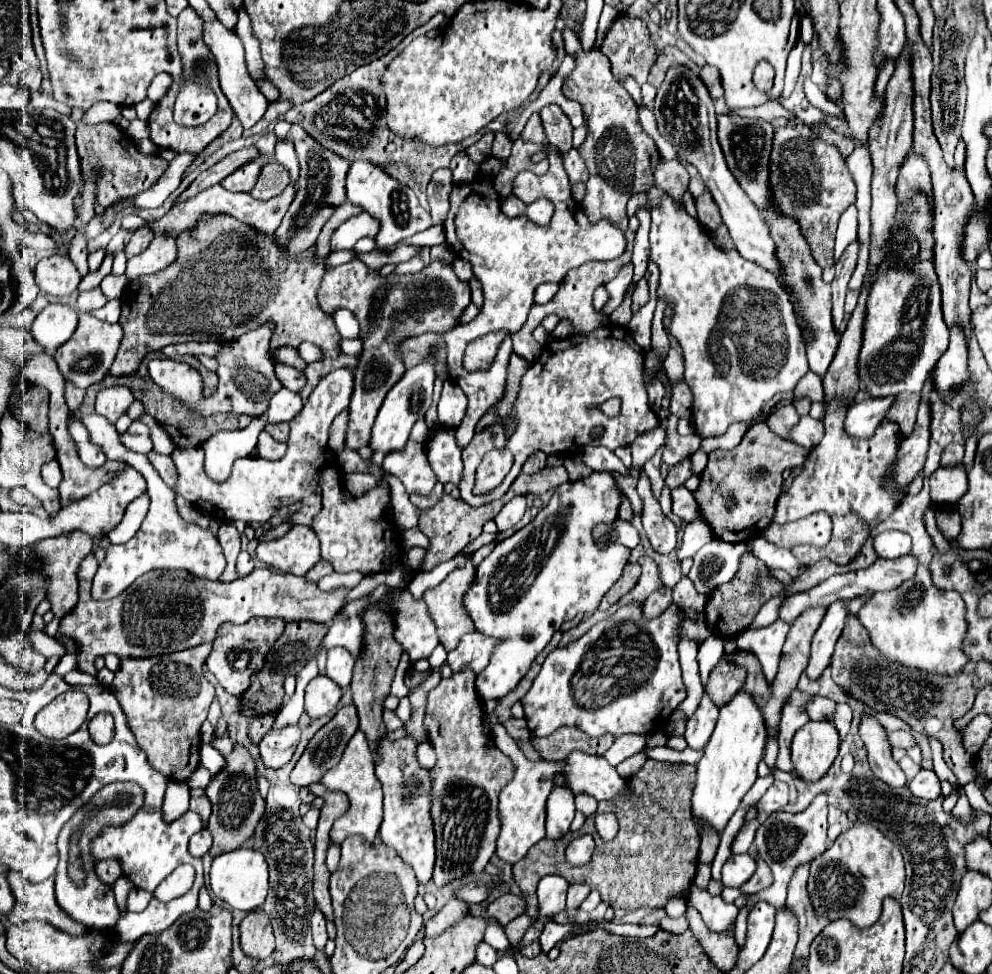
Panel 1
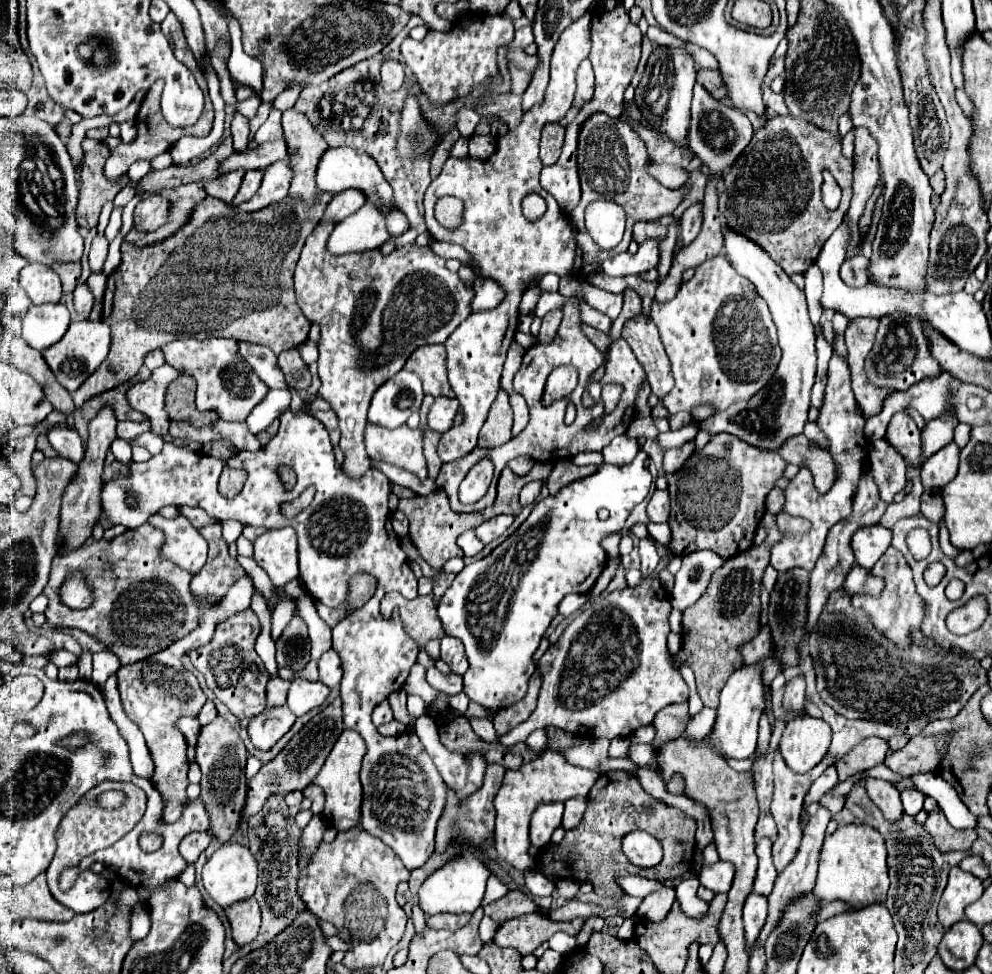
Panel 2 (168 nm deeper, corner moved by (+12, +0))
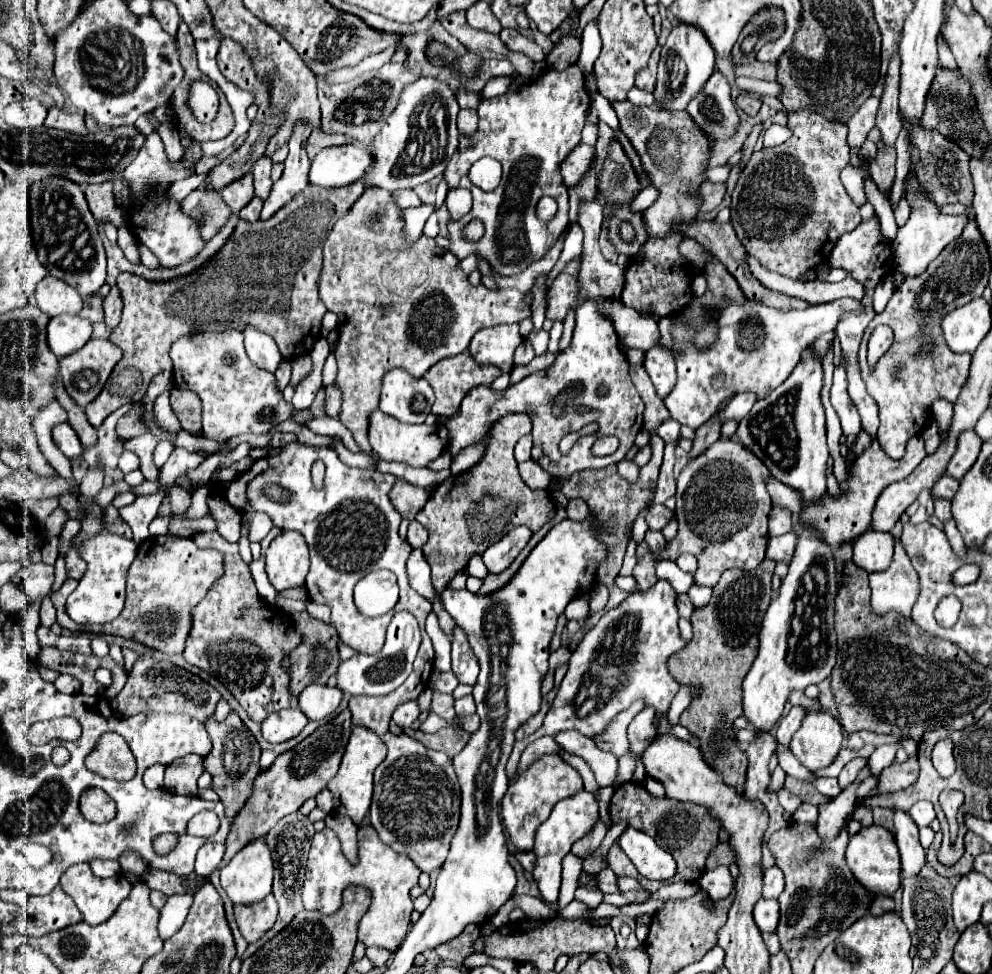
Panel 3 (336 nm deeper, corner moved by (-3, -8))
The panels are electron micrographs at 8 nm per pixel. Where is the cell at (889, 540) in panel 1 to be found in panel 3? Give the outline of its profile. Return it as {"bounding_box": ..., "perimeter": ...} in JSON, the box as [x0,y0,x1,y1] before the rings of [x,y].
{"bounding_box":[854,531,894,573],"perimeter":[[[866,531],[854,539],[854,563],[868,573],[886,571],[894,555],[894,535]]]}

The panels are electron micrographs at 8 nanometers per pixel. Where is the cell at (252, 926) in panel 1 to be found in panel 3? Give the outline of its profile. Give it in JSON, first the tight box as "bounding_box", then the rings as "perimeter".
{"bounding_box":[234,895,278,943],"perimeter":[[[268,895],[268,899],[262,899],[252,907],[240,907],[240,905],[234,907],[236,923],[248,943],[256,943],[266,931],[274,927],[276,913],[278,913],[278,905],[274,895]]]}

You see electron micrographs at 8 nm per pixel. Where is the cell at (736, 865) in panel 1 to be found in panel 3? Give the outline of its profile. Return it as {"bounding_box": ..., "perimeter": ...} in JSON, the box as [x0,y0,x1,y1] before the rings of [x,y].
{"bounding_box":[698,867,734,901],"perimeter":[[[716,867],[712,871],[704,871],[704,875],[700,877],[698,885],[702,889],[706,889],[706,893],[714,901],[720,901],[720,899],[726,899],[732,893],[734,879],[732,879],[728,867]]]}

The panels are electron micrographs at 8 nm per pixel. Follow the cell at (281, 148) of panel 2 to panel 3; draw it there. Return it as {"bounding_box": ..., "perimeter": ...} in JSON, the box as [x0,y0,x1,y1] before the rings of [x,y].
{"bounding_box":[306,131,352,159],"perimeter":[[[316,131],[316,133],[310,133],[310,137],[306,139],[306,153],[308,153],[310,159],[314,159],[322,149],[346,145],[350,141],[352,139],[348,139],[344,135],[330,135],[330,133],[324,133],[324,131]]]}

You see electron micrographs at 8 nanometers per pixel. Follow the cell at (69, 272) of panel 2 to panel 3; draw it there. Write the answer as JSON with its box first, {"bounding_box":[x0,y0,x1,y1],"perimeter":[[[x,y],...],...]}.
{"bounding_box":[80,295,104,323],"perimeter":[[[88,295],[84,297],[84,307],[80,311],[80,317],[96,323],[96,321],[102,321],[104,319],[104,311],[102,311],[102,297],[100,295]]]}

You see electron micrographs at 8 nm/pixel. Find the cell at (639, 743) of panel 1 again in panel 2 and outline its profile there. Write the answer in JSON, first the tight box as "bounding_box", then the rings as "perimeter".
{"bounding_box":[631,725,655,743],"perimeter":[[[645,725],[641,729],[637,729],[631,737],[633,743],[653,743],[653,737],[655,737],[655,727],[653,725]]]}

